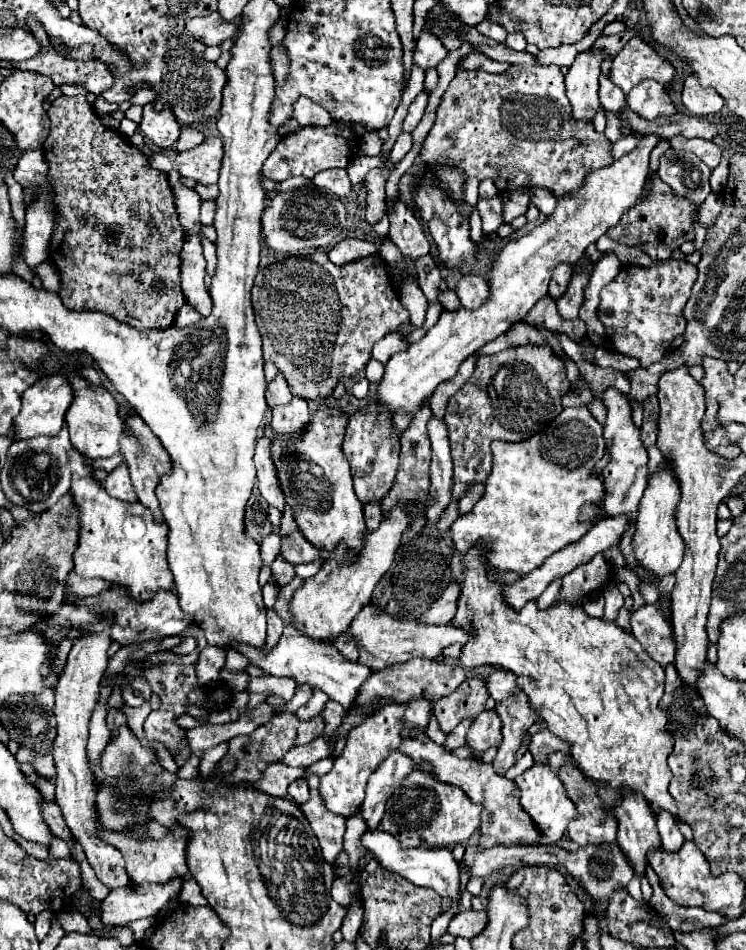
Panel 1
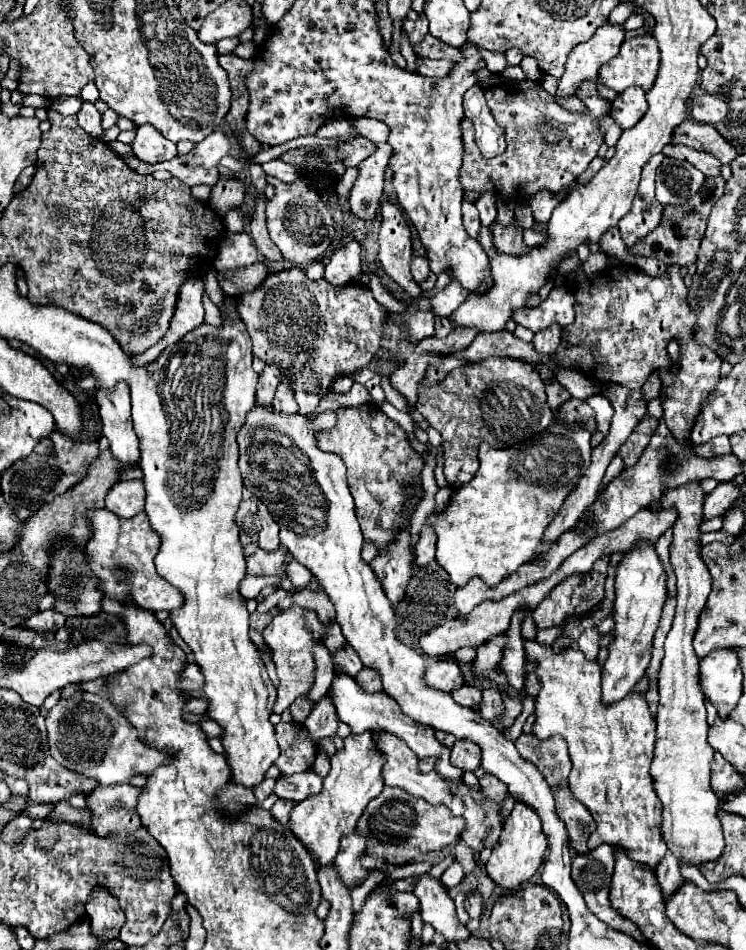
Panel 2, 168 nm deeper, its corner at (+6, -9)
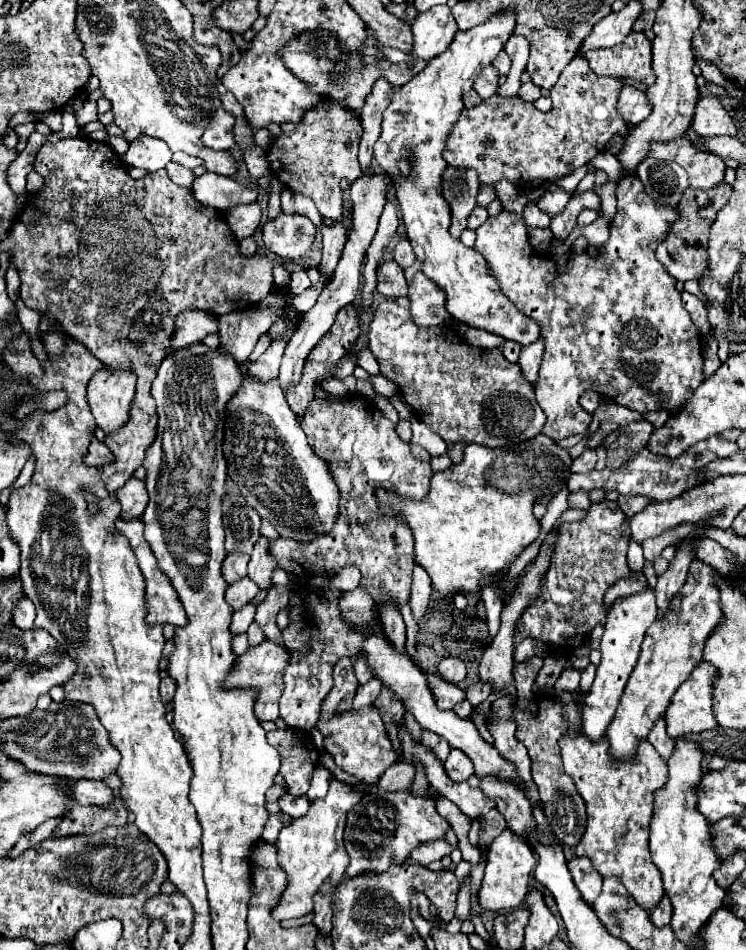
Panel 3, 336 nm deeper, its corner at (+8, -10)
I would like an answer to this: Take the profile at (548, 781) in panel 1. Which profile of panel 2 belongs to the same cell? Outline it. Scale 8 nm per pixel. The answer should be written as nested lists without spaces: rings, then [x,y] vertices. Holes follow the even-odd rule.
[[[516,802],[512,814],[506,818],[502,834],[498,838],[498,846],[494,846],[488,862],[486,862],[486,872],[488,878],[502,890],[514,892],[522,884],[526,884],[536,870],[542,866],[546,854],[546,836],[542,836],[540,820],[534,810],[526,808],[522,802]]]

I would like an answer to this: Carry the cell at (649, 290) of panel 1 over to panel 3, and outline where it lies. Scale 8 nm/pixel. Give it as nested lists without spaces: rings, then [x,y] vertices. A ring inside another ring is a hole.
[[[634,175],[624,177],[618,183],[616,199],[618,211],[610,225],[610,239],[600,249],[596,259],[574,253],[536,253],[528,243],[528,227],[518,213],[502,211],[498,217],[488,217],[488,221],[476,229],[478,239],[474,249],[488,261],[488,267],[500,283],[502,293],[524,315],[540,323],[546,351],[534,391],[538,405],[548,417],[542,433],[554,441],[584,433],[588,429],[592,415],[579,404],[580,393],[584,391],[596,391],[640,413],[666,409],[670,415],[674,415],[690,401],[692,393],[706,379],[698,331],[684,309],[678,289],[674,287],[674,277],[654,257],[658,241],[664,241],[664,235],[676,221],[678,211],[660,207],[656,201],[652,201],[652,197],[646,195],[644,185],[640,185],[640,179]]]

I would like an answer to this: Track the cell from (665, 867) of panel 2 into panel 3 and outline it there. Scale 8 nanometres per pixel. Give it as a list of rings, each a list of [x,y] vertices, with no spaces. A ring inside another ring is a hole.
[[[662,897],[660,899],[660,905],[656,905],[656,909],[650,911],[650,917],[652,917],[652,923],[656,927],[664,927],[670,923],[670,917],[672,917],[672,905],[668,901],[668,897]]]

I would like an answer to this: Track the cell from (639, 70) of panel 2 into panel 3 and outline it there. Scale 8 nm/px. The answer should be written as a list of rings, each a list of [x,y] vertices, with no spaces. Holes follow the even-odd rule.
[[[630,33],[622,45],[610,49],[594,49],[586,53],[590,69],[598,77],[636,79],[646,85],[652,83],[652,55],[650,39],[644,33]]]

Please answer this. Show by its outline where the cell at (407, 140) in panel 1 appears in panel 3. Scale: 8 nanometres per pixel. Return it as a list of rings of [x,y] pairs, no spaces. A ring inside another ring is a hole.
[[[384,261],[378,267],[378,293],[386,297],[402,297],[408,293],[408,281],[404,277],[404,271],[396,261]]]

